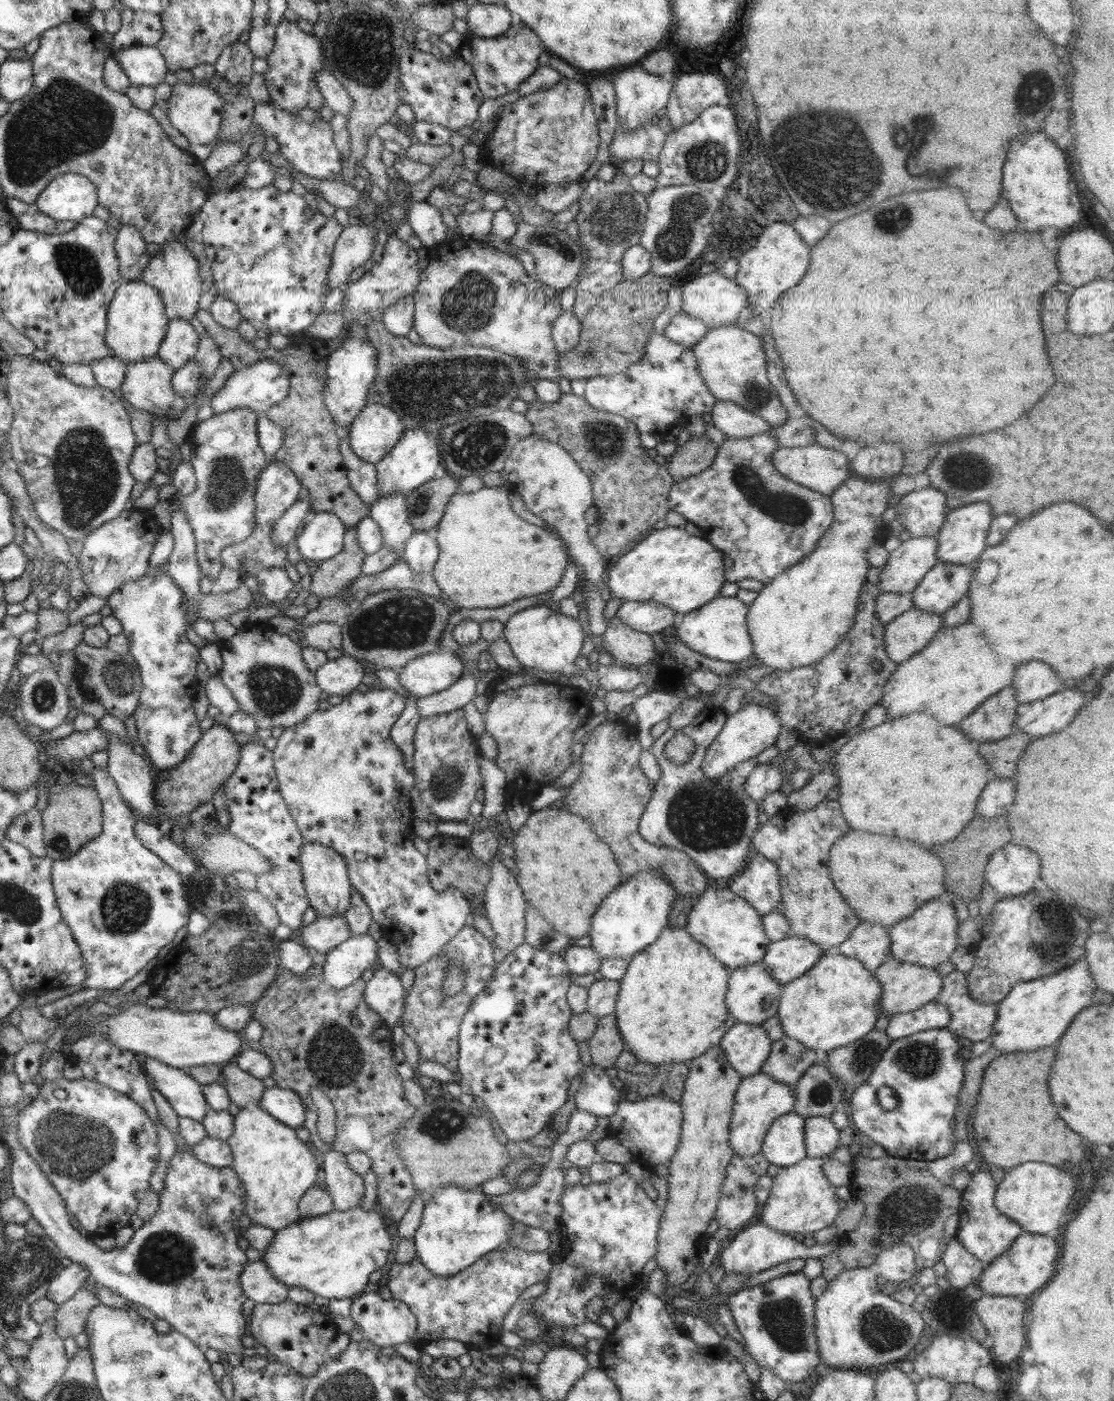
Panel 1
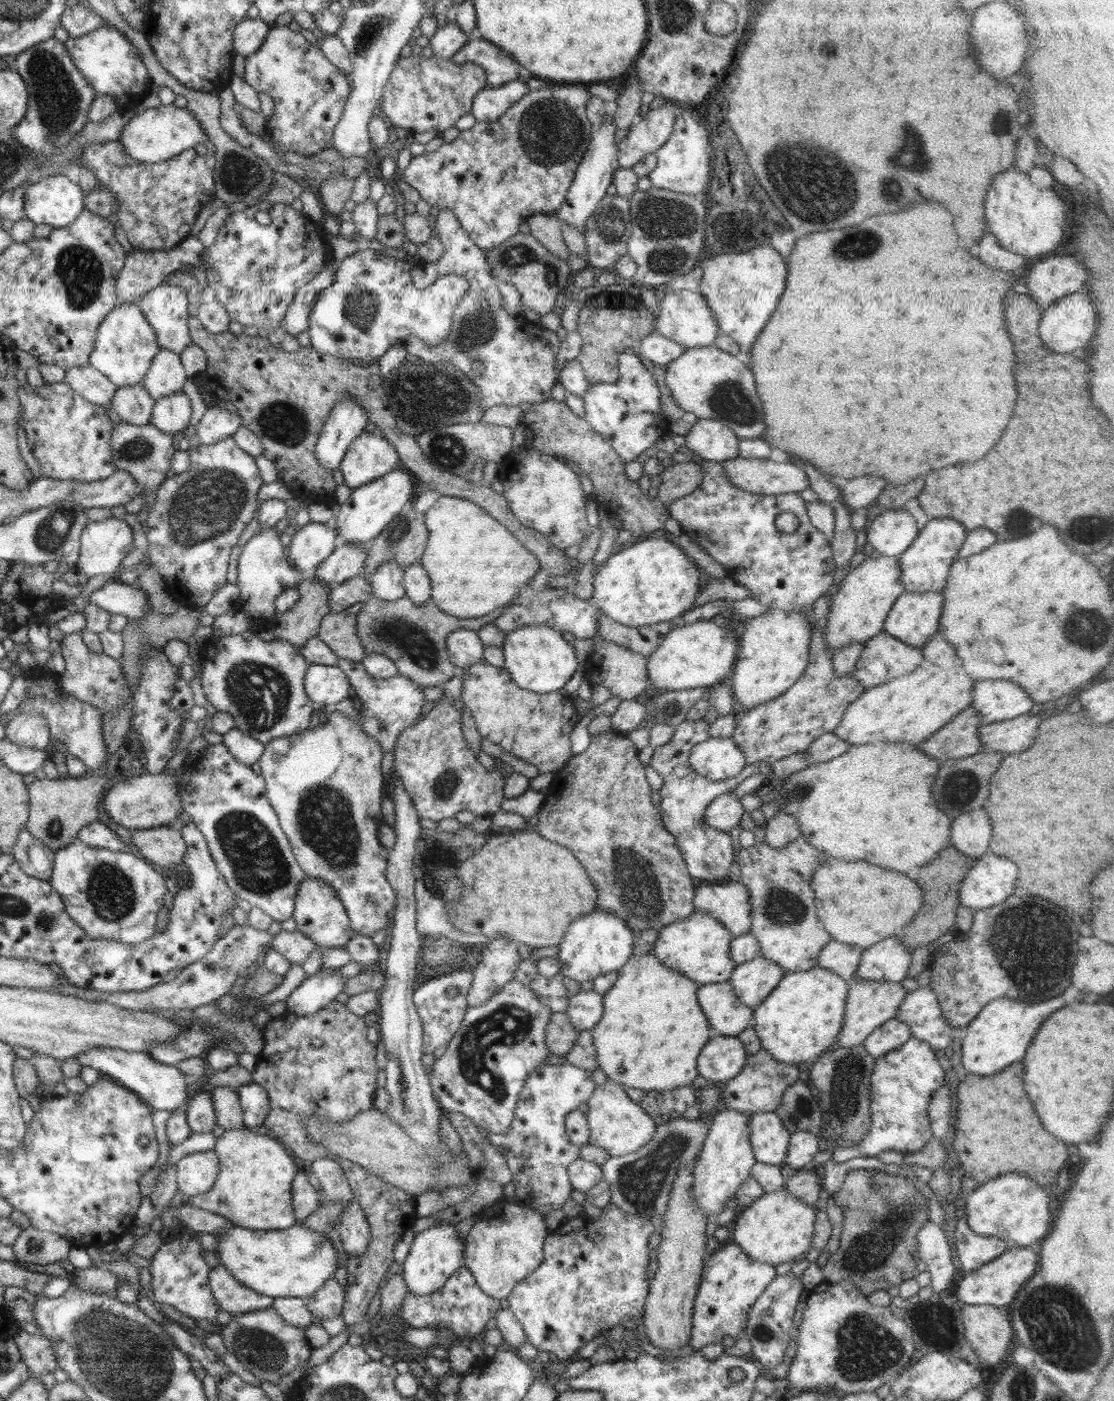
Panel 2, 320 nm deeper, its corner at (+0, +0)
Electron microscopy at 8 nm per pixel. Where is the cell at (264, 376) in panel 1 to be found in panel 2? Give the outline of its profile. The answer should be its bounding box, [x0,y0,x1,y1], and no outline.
[196,406,243,445]

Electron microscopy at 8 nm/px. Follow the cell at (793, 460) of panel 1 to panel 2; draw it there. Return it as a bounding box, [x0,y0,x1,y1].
[723,457,810,495]

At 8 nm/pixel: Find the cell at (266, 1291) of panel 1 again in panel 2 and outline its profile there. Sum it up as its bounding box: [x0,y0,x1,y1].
[208,1265,276,1316]

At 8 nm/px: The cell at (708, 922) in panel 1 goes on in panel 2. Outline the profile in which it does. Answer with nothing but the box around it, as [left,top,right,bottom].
[652,911,738,986]

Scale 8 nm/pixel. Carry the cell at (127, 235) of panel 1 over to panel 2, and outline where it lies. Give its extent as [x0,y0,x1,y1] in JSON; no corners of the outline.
[115,233,205,304]

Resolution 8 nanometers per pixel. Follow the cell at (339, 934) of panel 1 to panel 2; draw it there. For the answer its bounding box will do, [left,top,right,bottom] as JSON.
[270,930,321,963]

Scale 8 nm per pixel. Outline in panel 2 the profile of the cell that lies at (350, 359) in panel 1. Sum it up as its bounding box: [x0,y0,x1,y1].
[316,396,367,470]

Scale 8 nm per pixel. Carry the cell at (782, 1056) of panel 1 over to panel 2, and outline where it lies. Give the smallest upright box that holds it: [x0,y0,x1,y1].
[720,1049,805,1113]

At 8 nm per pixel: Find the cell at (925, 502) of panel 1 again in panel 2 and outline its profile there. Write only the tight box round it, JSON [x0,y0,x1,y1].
[866,508,918,556]

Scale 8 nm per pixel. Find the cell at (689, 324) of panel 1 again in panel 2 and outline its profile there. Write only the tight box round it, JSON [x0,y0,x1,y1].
[634,332,686,368]

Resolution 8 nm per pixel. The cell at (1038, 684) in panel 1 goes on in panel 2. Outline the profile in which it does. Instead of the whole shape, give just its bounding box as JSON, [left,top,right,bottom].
[971,680,1035,725]

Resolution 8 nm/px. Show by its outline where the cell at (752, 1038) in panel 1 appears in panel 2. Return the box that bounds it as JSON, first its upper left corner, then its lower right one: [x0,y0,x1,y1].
[697,1035,748,1082]

